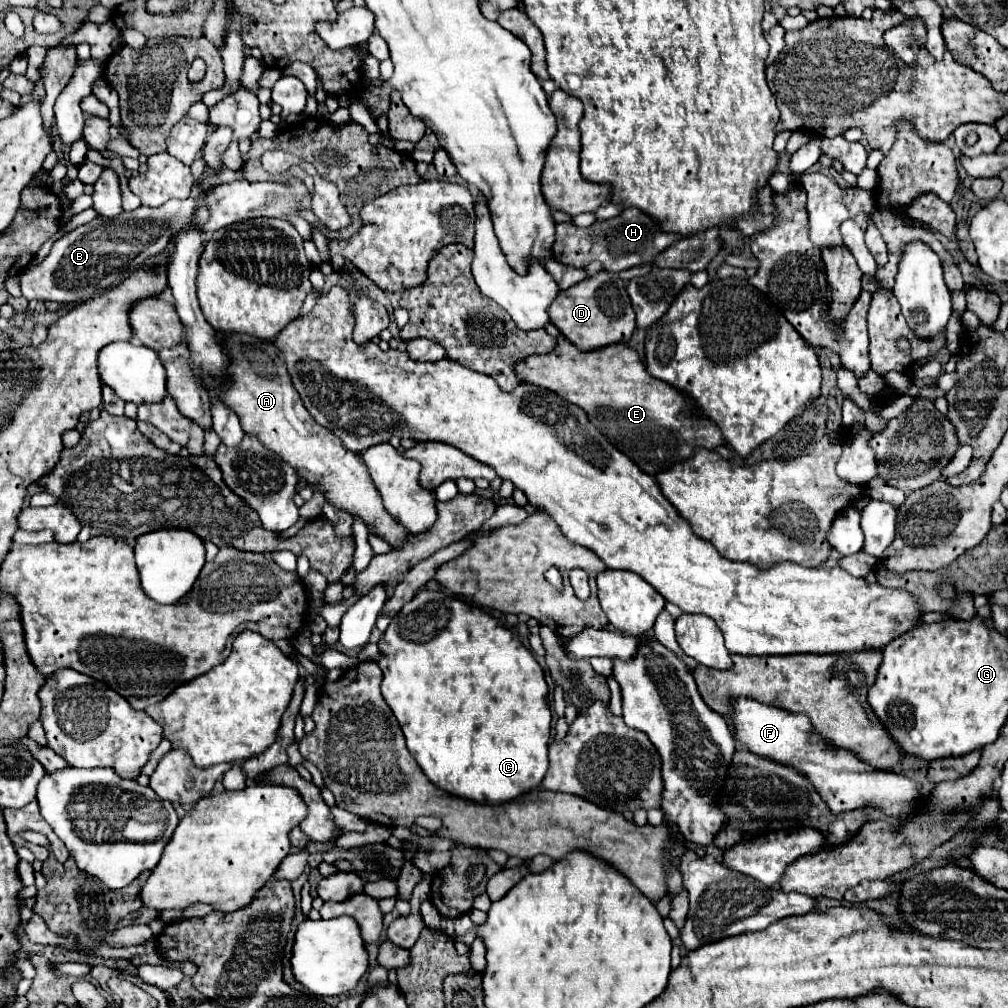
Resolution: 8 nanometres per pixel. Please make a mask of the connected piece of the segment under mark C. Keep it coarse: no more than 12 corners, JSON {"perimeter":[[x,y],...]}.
{"perimeter":[[420,589],[378,641],[434,785],[500,805],[548,769],[538,661]]}

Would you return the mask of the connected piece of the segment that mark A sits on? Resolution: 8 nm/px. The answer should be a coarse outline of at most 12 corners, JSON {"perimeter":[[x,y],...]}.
{"perimeter":[[226,337],[226,405],[326,501],[398,549],[356,453],[310,417],[280,349]]}

